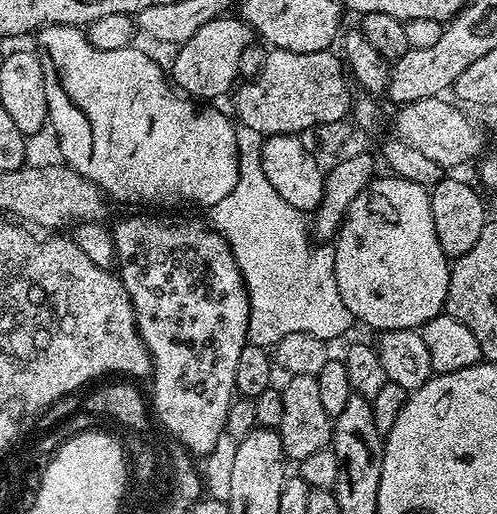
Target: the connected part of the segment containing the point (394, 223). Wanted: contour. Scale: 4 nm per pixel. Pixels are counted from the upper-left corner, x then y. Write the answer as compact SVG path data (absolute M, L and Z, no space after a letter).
M393 174L379 175L370 181L370 185L359 194L352 202L352 206L346 211L346 216L342 219L342 226L338 230L338 235L333 241L334 249L334 273L336 274L336 286L340 290L340 298L344 298L344 306L348 306L351 317L362 324L367 324L370 328L378 328L379 333L395 332L412 328L421 329L432 318L443 315L446 307L446 295L448 294L448 282L450 281L450 264L444 250L440 250L440 242L436 242L436 226L432 222L432 206L430 205L430 193L425 187L416 182L408 182L404 178Z

